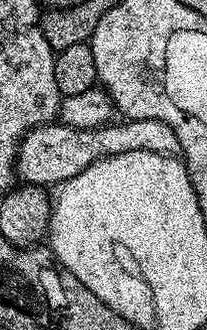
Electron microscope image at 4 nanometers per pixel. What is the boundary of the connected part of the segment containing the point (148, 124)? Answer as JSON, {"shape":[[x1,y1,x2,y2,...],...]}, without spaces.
{"shape":[[156,118,123,119,121,123,111,122,96,129,73,128,61,122,51,122,33,128,18,145,17,177,26,184,61,186,103,156,124,154,128,150,148,150,152,154,173,156,179,151,176,130]]}

